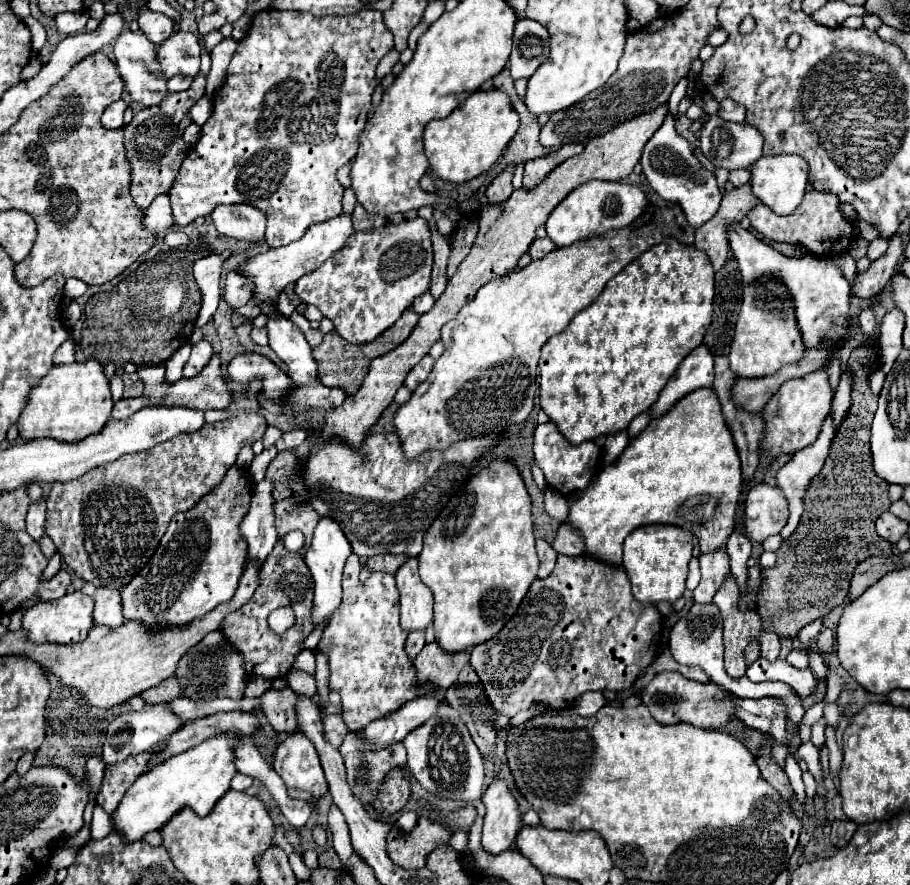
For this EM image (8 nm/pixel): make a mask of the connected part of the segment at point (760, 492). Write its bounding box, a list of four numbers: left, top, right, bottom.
[742,483,788,543]

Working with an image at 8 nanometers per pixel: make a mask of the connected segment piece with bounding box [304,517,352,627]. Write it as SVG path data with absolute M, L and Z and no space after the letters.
M322 517L318 527L314 529L312 545L308 547L308 551L304 555L304 561L306 561L306 565L308 565L308 569L314 577L314 605L312 605L312 623L314 623L314 627L320 627L320 625L328 623L332 619L334 611L340 607L340 601L342 601L342 585L340 585L342 569L344 569L344 563L346 563L350 553L352 553L350 543L344 537L338 523L332 521L332 519Z

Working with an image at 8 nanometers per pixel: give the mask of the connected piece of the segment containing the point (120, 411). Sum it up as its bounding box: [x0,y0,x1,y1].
[112,353,232,419]

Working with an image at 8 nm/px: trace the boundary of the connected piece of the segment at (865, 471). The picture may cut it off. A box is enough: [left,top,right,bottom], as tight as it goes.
[758,345,892,637]

